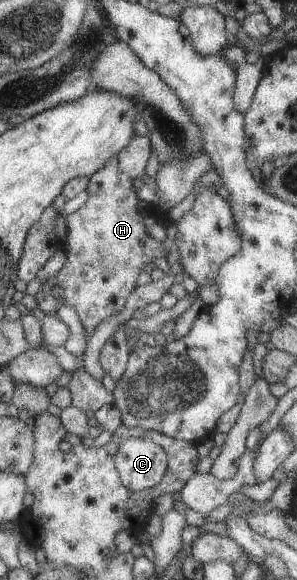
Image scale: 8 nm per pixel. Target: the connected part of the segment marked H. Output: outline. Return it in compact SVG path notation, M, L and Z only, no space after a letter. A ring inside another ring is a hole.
M134 134L128 146L89 178L88 200L81 208L65 216L67 261L56 275L43 283L34 296L37 308L46 315L55 315L63 304L74 307L87 339L103 320L124 308L146 264L162 257L171 260L162 243L147 232L144 217L137 208L139 199L134 180L152 171L152 152L151 140ZM54 286L62 286L62 299L52 297Z

